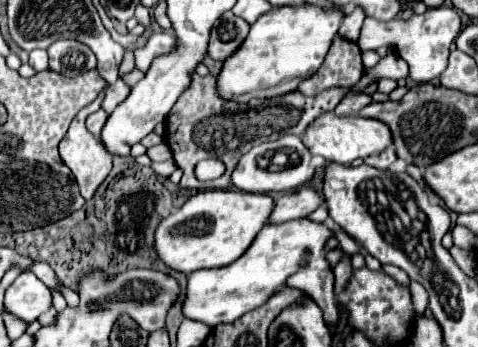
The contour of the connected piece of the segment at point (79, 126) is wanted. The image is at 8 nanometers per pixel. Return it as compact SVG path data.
M101 92L92 104L88 104L86 108L82 108L82 110L78 112L78 116L72 120L68 134L66 134L64 140L60 142L60 156L62 156L64 164L66 164L66 166L72 170L72 174L76 176L76 182L78 182L78 186L80 186L80 192L82 192L82 196L84 196L86 200L90 200L90 198L96 194L96 188L104 182L104 178L106 178L108 172L112 170L112 156L108 156L108 152L104 150L102 140L98 140L94 134L90 134L86 126L84 126L84 120L86 120L92 112L100 110L103 99L104 92Z

